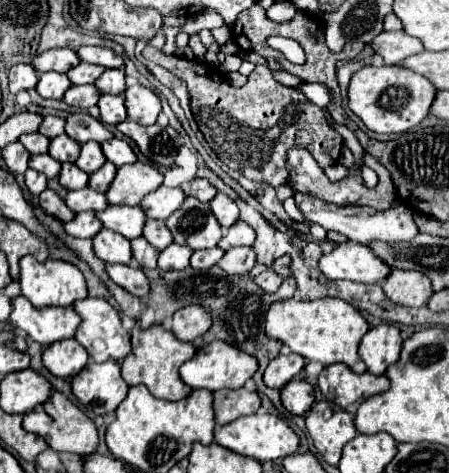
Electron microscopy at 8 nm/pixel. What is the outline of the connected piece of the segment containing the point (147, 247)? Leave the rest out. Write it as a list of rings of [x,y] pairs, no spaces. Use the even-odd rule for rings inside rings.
[[[134,238],[132,240],[132,256],[138,260],[138,264],[142,268],[156,268],[160,252],[146,238]]]

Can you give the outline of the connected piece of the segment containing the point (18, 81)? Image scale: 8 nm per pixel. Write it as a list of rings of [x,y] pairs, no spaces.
[[[16,64],[10,68],[10,92],[16,94],[18,90],[36,88],[38,74],[32,64]]]

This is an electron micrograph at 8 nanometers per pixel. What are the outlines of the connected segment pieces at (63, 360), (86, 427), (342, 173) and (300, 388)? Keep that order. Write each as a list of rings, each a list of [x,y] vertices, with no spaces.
[[[74,338],[54,342],[42,354],[42,362],[48,368],[48,372],[60,378],[72,378],[74,374],[78,374],[78,370],[86,366],[88,358],[90,354]]]
[[[54,392],[50,396],[50,402],[36,406],[36,410],[26,414],[22,426],[34,434],[40,434],[46,440],[46,444],[56,452],[76,452],[88,456],[94,454],[98,448],[98,430],[94,422],[60,392]]]
[[[334,164],[334,166],[329,166],[325,168],[324,173],[332,182],[337,182],[338,180],[342,180],[348,174],[348,170],[346,167],[342,166],[342,164]]]
[[[306,380],[288,382],[280,390],[280,394],[282,394],[284,408],[290,414],[296,414],[296,416],[304,416],[310,410],[312,402],[314,402],[314,390],[312,390],[312,386]]]

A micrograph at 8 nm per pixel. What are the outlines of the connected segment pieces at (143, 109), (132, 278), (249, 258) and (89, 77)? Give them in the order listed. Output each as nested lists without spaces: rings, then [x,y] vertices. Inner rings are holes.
[[[134,84],[130,88],[126,88],[126,108],[128,108],[128,118],[138,122],[138,124],[154,124],[158,114],[162,112],[160,106],[160,98],[154,90]]]
[[[106,264],[108,276],[120,284],[124,290],[128,290],[130,294],[146,300],[150,294],[150,282],[144,274],[142,268],[132,268],[132,266],[124,266],[124,264]]]
[[[250,246],[230,248],[224,254],[222,262],[218,262],[218,266],[222,270],[226,270],[226,274],[232,274],[232,276],[234,274],[238,274],[238,276],[248,274],[254,268],[254,264],[256,264],[256,254],[254,254],[254,250]]]
[[[80,62],[78,66],[68,70],[68,78],[72,80],[72,84],[92,84],[102,76],[102,72],[104,72],[102,66]]]

